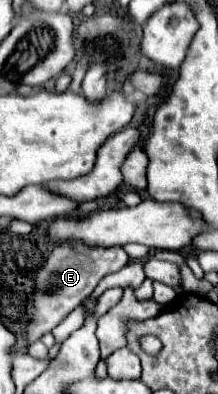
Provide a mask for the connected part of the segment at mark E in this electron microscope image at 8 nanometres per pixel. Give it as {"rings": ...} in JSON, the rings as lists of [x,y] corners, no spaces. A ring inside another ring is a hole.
{"rings":[[[65,243],[59,249],[55,247],[47,257],[45,265],[35,273],[35,291],[33,291],[33,313],[31,321],[25,327],[25,337],[29,343],[41,339],[41,335],[49,333],[57,327],[77,305],[83,303],[85,297],[93,293],[99,281],[107,273],[115,273],[127,265],[127,253],[123,247],[111,249],[87,249],[79,243]]]}

